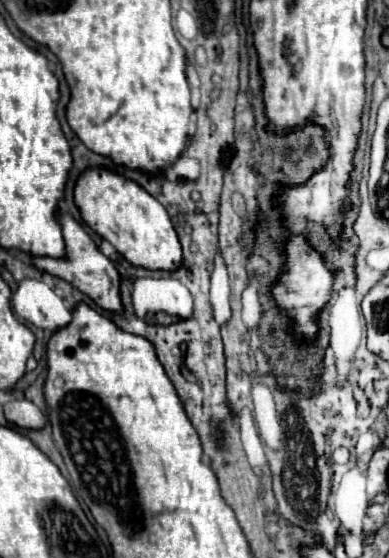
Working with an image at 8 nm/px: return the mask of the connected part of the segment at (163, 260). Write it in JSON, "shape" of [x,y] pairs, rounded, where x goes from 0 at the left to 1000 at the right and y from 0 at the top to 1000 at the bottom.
{"shape":[[[260,301],[219,305],[193,333],[193,366],[229,409],[239,409],[265,430],[285,434],[342,477],[429,487],[450,487],[470,477],[465,434],[429,376],[352,326]]]}

